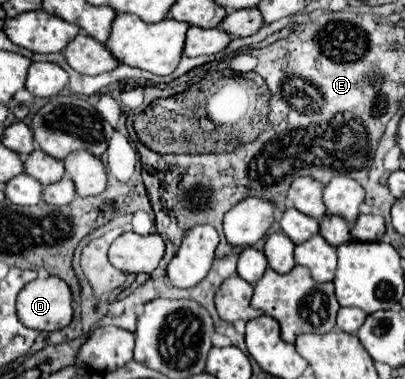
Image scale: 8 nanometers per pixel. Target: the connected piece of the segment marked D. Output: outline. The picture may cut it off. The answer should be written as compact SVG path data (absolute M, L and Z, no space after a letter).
M57 276L29 282L17 296L19 320L33 328L55 332L73 320L73 296L65 280Z

